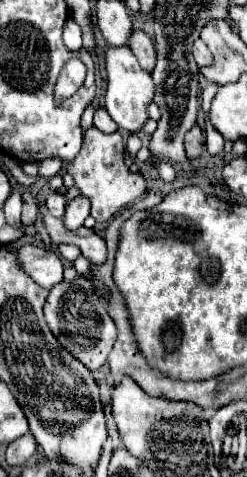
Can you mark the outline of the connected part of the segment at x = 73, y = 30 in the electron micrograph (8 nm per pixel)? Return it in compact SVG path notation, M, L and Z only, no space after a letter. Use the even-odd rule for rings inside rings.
M68 19L66 27L64 27L64 43L66 43L66 47L68 47L68 49L72 49L72 51L78 51L78 49L82 47L80 27L78 27L72 19Z

